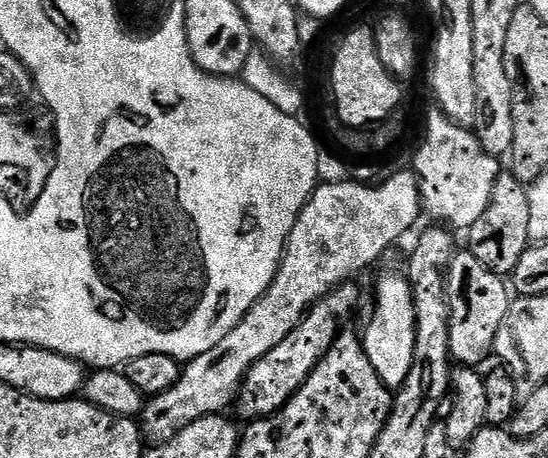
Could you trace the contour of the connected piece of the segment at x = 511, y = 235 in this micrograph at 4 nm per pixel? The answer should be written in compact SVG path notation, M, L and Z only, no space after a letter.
M501 171L493 185L489 207L478 218L472 228L467 230L467 248L490 271L501 275L510 275L518 267L518 259L528 249L530 235L530 199L528 189L510 171Z

